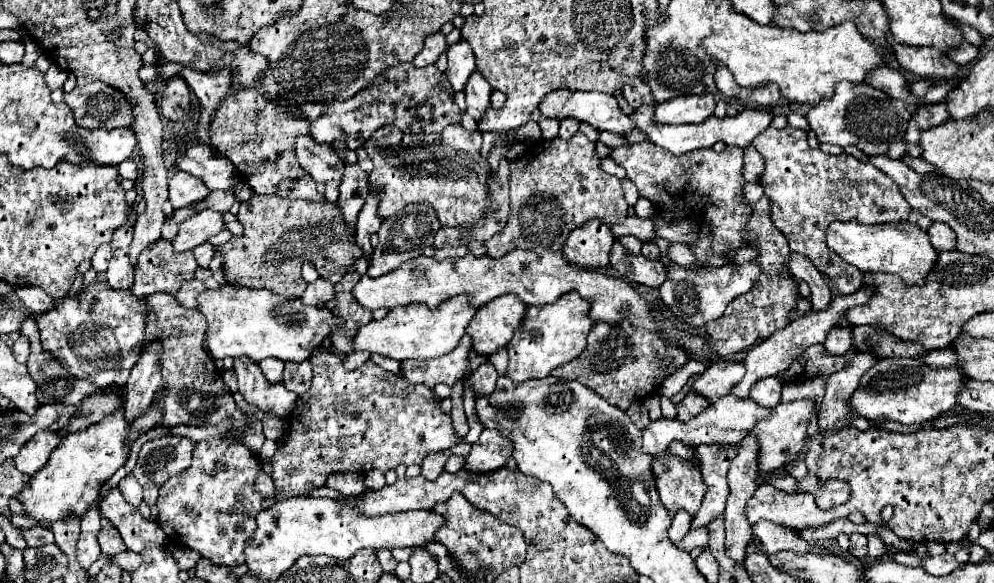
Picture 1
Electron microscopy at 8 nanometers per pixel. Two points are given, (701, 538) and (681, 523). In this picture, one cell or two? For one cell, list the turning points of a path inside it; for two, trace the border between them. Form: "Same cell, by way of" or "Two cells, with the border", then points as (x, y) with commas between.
Two cells, with the border (676, 544), (679, 541), (681, 541), (681, 539), (684, 539), (690, 530)

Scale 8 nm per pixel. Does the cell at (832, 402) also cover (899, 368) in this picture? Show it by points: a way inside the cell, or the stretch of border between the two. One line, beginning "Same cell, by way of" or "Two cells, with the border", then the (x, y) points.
Two cells, with the border (849, 417), (847, 401), (860, 385), (861, 377), (878, 361), (879, 357)

